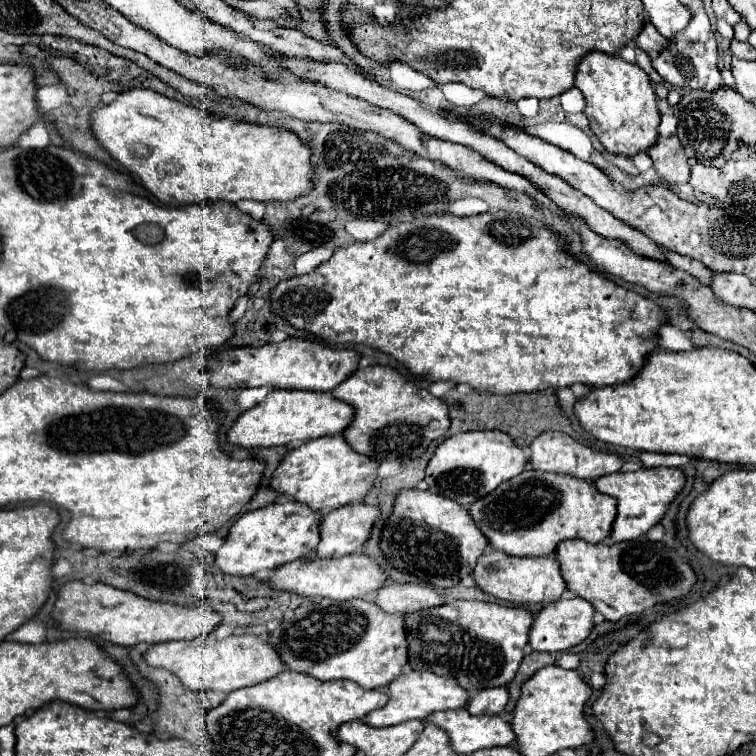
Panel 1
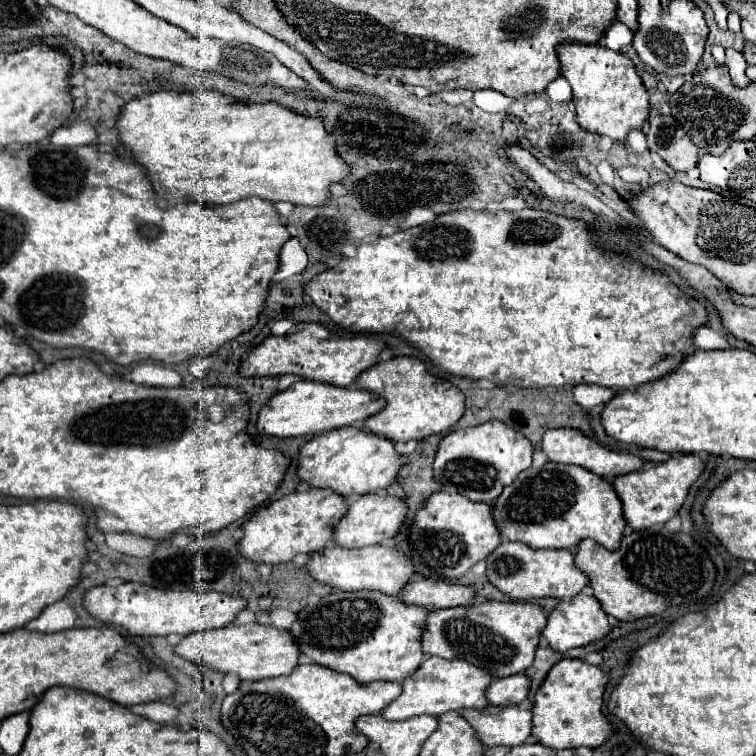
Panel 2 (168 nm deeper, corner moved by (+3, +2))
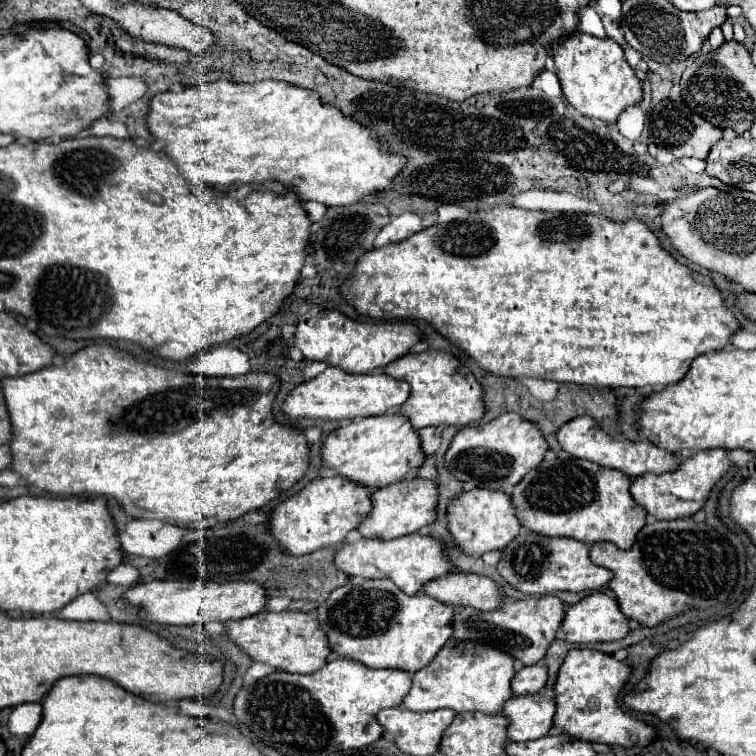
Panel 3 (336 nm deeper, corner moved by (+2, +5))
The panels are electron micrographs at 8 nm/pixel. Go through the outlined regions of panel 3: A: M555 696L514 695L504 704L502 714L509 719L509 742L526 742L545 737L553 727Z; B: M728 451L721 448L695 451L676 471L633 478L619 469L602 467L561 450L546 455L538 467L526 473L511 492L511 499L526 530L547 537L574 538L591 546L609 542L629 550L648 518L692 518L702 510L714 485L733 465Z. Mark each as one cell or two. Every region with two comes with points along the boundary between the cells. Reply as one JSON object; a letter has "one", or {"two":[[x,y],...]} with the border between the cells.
{"A":"one","B":{"two":[[633,478],[629,487],[631,497],[645,510],[648,517]]}}

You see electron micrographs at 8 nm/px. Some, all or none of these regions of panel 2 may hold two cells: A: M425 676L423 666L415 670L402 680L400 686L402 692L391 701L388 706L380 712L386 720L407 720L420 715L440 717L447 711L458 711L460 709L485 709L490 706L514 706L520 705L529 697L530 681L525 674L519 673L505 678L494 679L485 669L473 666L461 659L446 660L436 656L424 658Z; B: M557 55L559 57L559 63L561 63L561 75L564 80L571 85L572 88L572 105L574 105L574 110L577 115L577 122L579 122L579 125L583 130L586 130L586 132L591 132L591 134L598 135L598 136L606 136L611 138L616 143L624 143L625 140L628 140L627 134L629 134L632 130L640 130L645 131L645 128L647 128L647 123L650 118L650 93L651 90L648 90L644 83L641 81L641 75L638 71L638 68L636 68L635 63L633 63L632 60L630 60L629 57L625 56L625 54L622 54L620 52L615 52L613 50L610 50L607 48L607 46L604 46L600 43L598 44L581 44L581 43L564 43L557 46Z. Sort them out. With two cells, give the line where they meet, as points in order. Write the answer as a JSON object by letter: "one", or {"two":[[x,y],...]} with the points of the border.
{"A":{"two":[[493,678],[484,692],[488,704]]},"B":"one"}

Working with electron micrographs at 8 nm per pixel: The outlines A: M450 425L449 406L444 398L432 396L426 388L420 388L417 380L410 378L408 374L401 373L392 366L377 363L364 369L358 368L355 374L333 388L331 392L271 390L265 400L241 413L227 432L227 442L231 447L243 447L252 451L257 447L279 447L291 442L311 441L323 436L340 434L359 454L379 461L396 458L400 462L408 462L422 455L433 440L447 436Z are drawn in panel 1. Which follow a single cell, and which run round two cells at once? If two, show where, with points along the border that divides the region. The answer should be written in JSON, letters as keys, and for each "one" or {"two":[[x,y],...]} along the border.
{"A":{"two":[[331,392],[335,397],[347,401],[354,410],[352,420],[341,434]]}}

